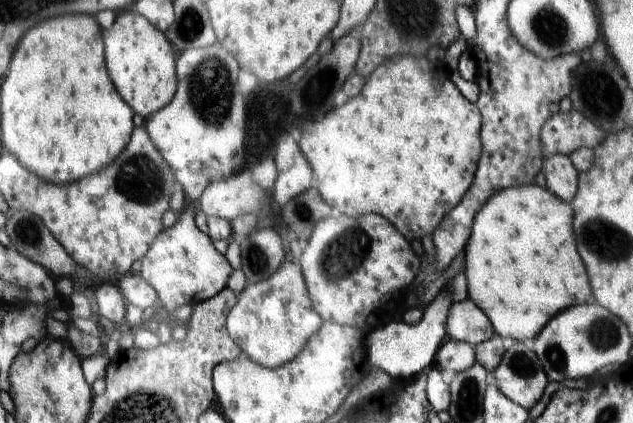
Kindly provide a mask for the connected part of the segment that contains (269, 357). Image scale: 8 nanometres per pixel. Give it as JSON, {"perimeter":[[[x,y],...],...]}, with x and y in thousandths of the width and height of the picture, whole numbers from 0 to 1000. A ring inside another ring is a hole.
{"perimeter":[[[450,615],[422,662],[390,667],[355,764],[362,797],[378,818],[382,837],[412,865],[441,870],[468,846],[482,825],[488,799],[506,787],[510,757],[491,719],[472,617]]]}

